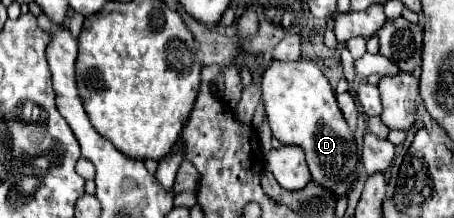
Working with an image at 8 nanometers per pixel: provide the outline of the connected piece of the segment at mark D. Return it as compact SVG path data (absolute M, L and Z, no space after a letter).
M270 61L258 83L274 137L284 145L298 145L304 149L306 163L316 185L328 189L334 197L348 195L354 189L358 173L362 173L360 153L356 137L348 129L348 123L336 103L336 93L320 67L314 61Z

